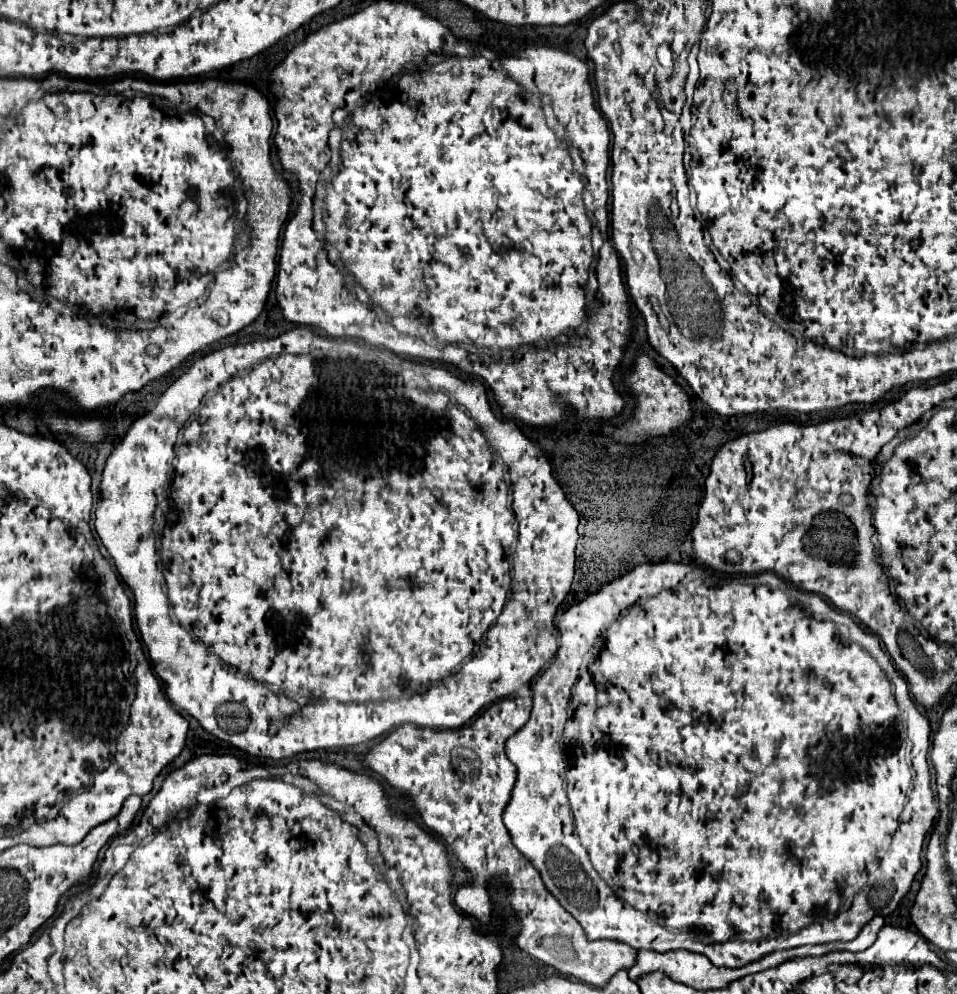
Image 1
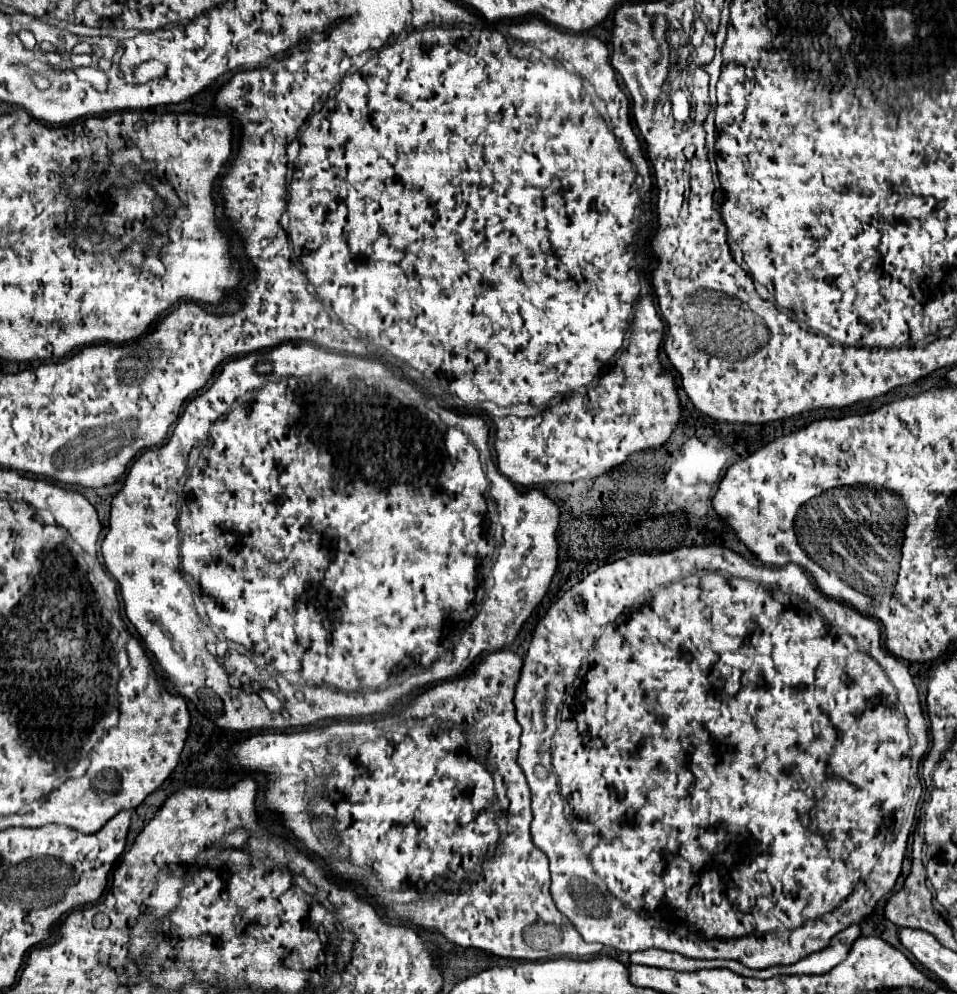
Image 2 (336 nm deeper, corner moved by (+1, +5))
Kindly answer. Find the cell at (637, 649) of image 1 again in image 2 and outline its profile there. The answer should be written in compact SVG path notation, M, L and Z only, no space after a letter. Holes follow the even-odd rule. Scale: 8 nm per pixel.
M716 545L682 547L678 551L662 555L666 555L664 561L662 557L658 561L658 555L628 555L626 559L596 569L568 593L564 593L556 603L552 603L548 613L534 629L534 637L528 649L528 657L524 659L514 697L516 719L522 727L518 763L526 773L532 793L532 839L550 859L550 891L558 911L572 921L586 943L602 943L626 953L656 947L692 959L734 959L750 969L792 965L806 955L826 949L830 939L836 933L844 931L848 925L860 923L896 885L902 869L908 833L914 823L916 803L922 793L918 777L912 783L910 777L914 779L916 769L920 769L922 755L928 749L926 719L922 717L918 691L908 673L908 667L898 661L898 657L888 653L882 645L878 621L818 593L802 567L794 563L780 569L756 565L754 561L744 559L740 553ZM762 583L778 585L782 591L778 591L778 587L766 589ZM714 703L722 703L722 715L714 715ZM536 765L548 769L546 779L536 777Z

